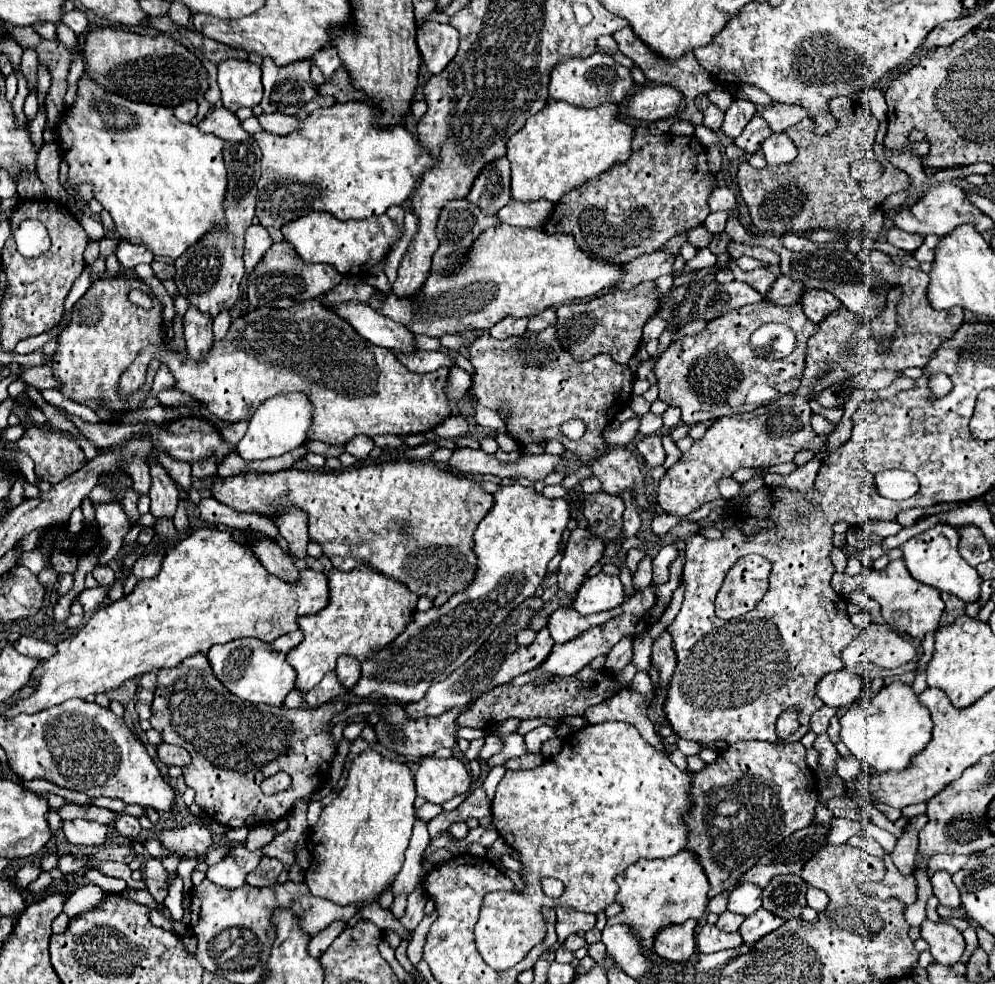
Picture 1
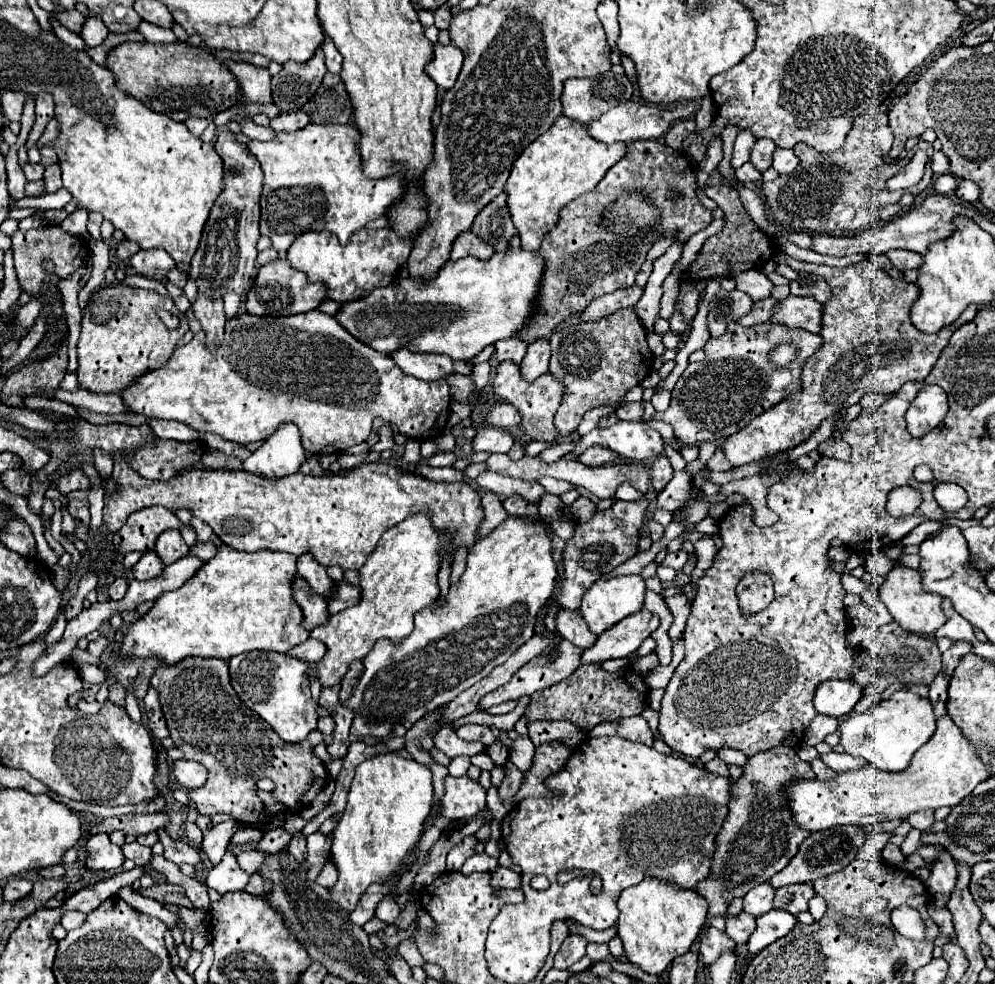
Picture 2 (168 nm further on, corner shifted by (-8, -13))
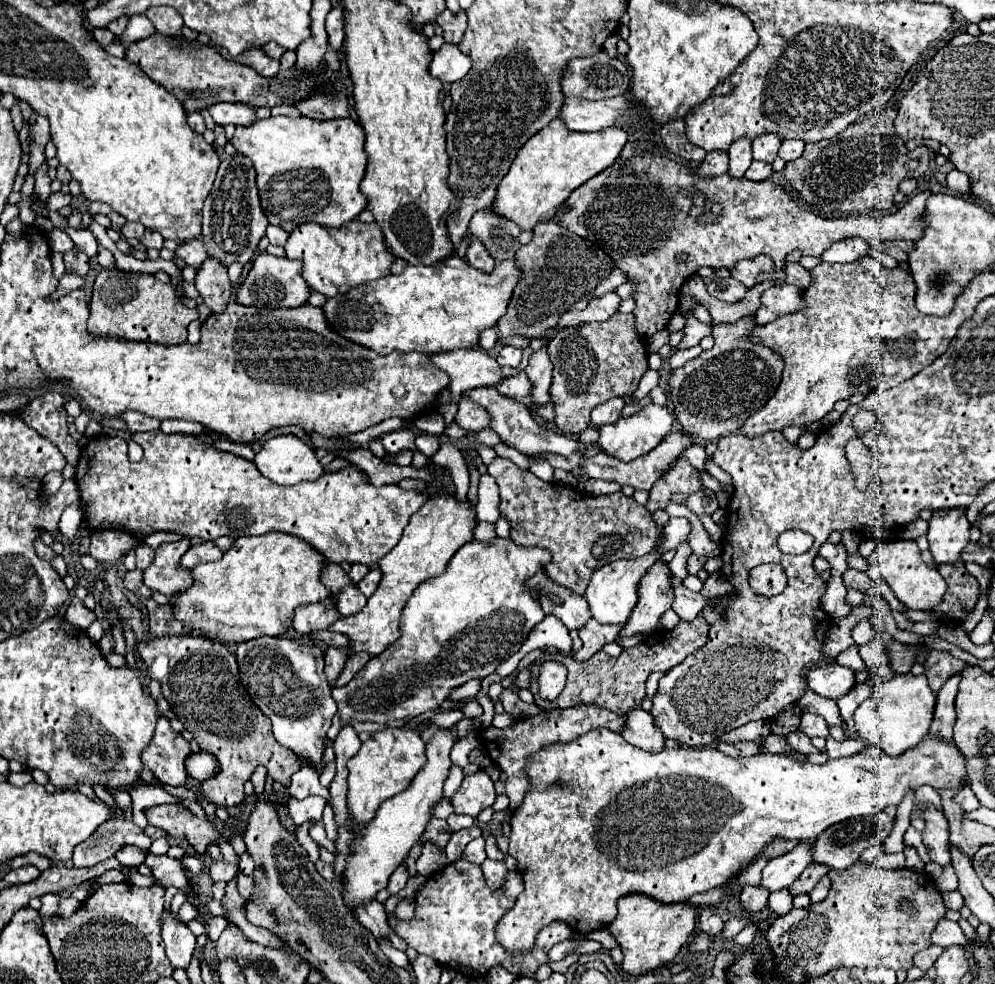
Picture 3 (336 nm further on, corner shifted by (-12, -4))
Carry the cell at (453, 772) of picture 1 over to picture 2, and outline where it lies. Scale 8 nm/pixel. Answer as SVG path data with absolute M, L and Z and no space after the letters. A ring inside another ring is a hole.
M445 777L445 795L441 799L441 815L447 819L471 819L485 809L485 789L463 777Z

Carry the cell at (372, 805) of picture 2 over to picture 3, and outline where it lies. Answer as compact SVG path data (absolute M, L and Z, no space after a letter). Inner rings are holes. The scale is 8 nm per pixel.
M387 728L387 730L375 732L367 742L363 742L361 750L347 764L349 768L347 806L357 828L363 828L373 820L375 806L385 802L385 798L391 798L407 790L411 780L425 766L425 762L427 762L425 744L419 738L419 734L415 734L413 730Z

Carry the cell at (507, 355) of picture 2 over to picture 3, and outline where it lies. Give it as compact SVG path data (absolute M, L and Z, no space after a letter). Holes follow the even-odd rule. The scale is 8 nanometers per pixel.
M503 346L499 356L497 356L497 362L499 362L499 366L519 366L521 358L523 358L523 350L521 348Z

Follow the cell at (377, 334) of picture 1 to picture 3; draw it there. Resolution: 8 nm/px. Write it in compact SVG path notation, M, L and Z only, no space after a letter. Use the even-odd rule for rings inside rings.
M481 348L431 354L431 362L449 374L451 394L455 402L459 402L463 390L479 386L497 386L505 378L499 370L497 360Z

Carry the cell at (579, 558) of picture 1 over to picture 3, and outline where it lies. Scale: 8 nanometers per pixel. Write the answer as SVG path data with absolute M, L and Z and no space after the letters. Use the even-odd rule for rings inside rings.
M501 456L493 458L487 472L499 484L499 510L511 522L511 538L521 546L543 546L551 550L553 558L545 566L547 576L575 594L583 594L593 570L603 566L605 560L611 562L619 558L631 560L645 556L653 550L661 534L661 528L655 526L651 512L633 496L625 496L623 492L585 496L565 484L547 484L531 470L521 470L517 464Z

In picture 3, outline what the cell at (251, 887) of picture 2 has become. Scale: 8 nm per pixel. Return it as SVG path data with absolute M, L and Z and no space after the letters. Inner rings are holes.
M237 874L237 884L239 884L239 894L247 900L249 898L249 894L251 894L251 890L253 890L253 886L255 886L255 880L253 880L253 876L245 876L245 874Z

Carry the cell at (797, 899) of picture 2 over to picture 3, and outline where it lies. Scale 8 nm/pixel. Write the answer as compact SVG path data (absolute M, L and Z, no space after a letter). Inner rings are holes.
M809 864L803 872L801 872L801 876L789 886L789 892L791 892L791 896L799 896L799 894L809 894L815 886L817 886L817 882L825 876L829 872L829 868L827 866L819 866L819 864Z

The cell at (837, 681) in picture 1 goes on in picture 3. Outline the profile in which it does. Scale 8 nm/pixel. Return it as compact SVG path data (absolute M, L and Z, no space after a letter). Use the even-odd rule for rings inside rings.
M839 664L819 666L807 674L807 684L815 694L837 700L855 686L855 672Z

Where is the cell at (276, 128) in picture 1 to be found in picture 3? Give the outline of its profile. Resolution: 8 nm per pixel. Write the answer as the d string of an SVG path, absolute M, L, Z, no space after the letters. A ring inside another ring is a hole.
M215 104L209 108L215 124L235 124L235 126L251 126L257 120L257 114L251 106L243 104Z

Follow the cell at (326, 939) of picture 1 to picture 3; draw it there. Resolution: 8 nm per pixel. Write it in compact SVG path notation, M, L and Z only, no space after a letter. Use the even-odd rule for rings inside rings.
M445 796L433 806L431 810L431 818L447 818L449 814L454 813L453 806L451 806L451 800L447 800Z

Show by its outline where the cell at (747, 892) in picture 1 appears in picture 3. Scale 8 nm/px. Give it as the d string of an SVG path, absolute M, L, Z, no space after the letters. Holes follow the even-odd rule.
M799 842L789 854L767 862L761 874L761 886L769 892L783 890L795 882L795 878L811 864L811 852L807 842Z

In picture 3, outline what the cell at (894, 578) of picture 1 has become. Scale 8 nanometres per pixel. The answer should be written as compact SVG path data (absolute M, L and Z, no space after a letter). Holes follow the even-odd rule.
M899 540L889 544L879 544L875 552L867 558L869 570L867 574L871 578L883 578L899 602L903 602L909 610L933 610L941 604L943 594L947 590L945 580L937 572L935 566L929 566L921 560L919 548L913 540Z

